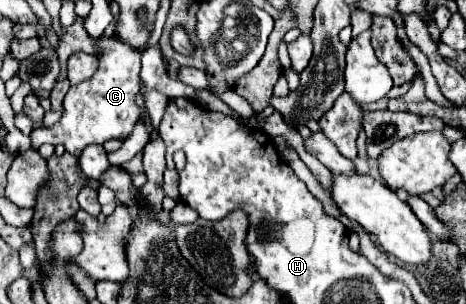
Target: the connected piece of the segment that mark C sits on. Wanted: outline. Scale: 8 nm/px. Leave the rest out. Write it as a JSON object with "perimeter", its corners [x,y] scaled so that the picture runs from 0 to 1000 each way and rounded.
{"perimeter":[[[245,118],[202,125],[202,145],[210,158],[215,204],[206,243],[167,283],[150,283],[137,322],[137,382],[124,408],[69,434],[73,493],[90,474],[133,474],[150,507],[170,516],[189,474],[223,474],[236,454],[266,461],[296,401],[300,355],[292,342],[292,316],[300,296],[296,237],[305,171],[270,158],[270,145],[262,145]]]}

